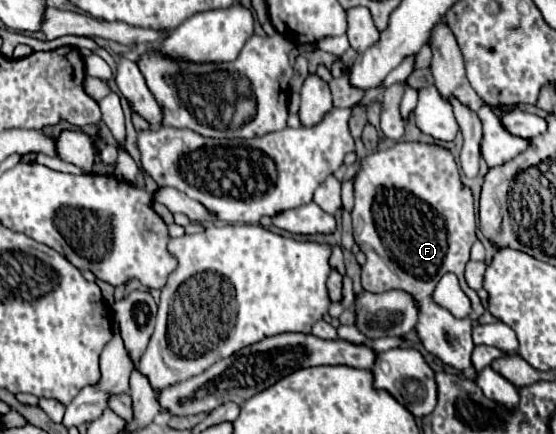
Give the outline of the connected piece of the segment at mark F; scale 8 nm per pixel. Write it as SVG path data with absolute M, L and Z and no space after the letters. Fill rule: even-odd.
M397 142L387 150L367 154L359 160L353 182L355 208L353 228L355 242L367 256L361 270L363 288L367 292L403 290L415 298L419 320L417 336L427 352L443 364L459 370L467 380L475 382L477 370L471 366L473 322L485 312L477 292L465 282L465 264L475 236L473 192L459 178L459 168L449 150L437 144ZM453 272L463 292L471 298L473 312L459 320L449 310L433 302L433 290L443 274Z

